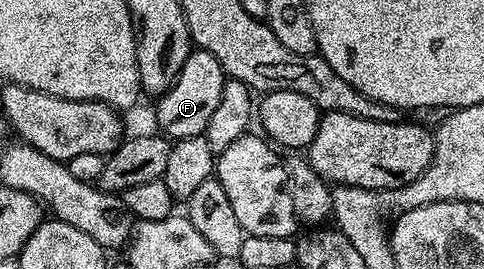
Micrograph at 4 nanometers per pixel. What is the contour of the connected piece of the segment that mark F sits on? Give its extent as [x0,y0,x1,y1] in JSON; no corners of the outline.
[156,49,226,140]

